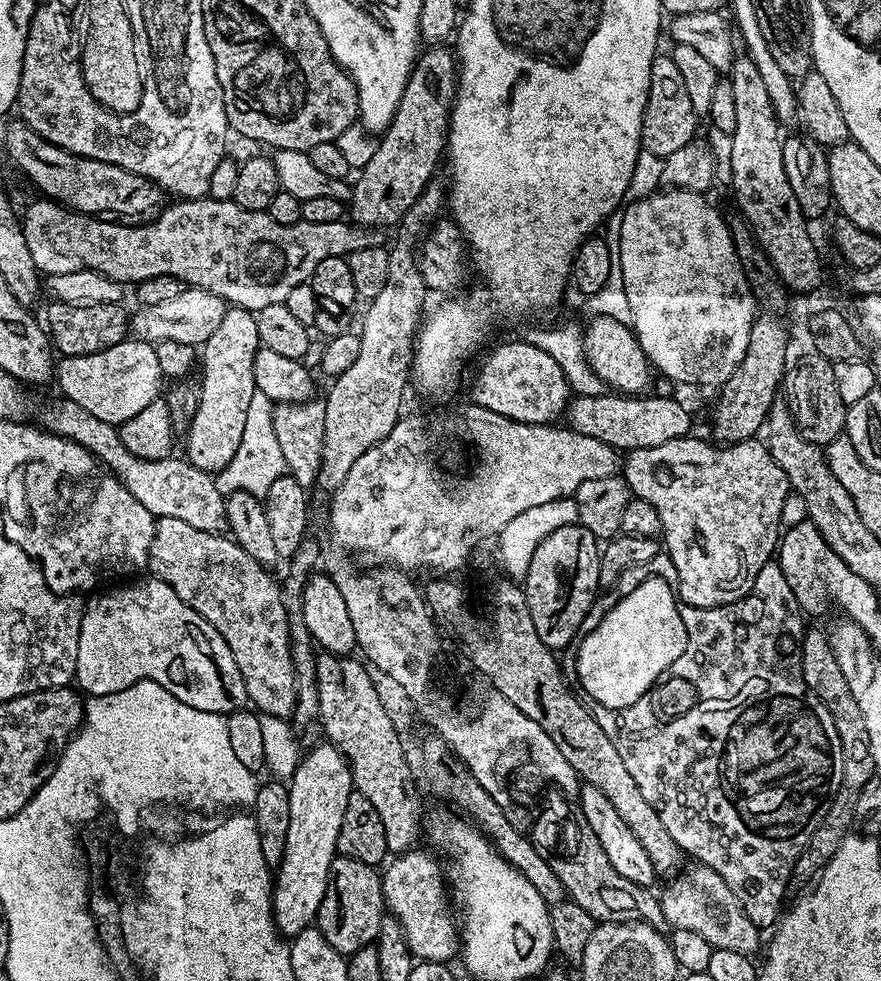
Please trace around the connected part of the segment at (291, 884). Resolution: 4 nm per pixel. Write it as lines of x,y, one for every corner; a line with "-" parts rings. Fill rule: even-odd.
321,742
317,748
306,751
299,757
296,772
288,784
290,794
290,831
286,833
286,850
279,868
274,872
272,885
272,916
276,920
276,930
281,936
291,938
302,930
316,924
316,915
320,912
322,898
330,891
330,862
338,855
338,829
342,827
342,813
346,810
346,801
354,791
352,775
346,758
337,748
327,742

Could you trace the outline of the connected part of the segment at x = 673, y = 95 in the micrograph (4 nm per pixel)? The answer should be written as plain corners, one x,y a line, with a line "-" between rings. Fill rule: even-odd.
657,54
650,66
650,90
640,131
641,149
662,157
674,154
674,150
686,146
697,135
696,124
698,117
694,114
694,106
690,106
682,73
678,71
678,66
674,66
671,55

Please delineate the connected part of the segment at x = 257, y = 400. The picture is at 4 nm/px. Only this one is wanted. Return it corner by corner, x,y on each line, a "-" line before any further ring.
256,391
254,398
250,398
250,404
246,406
246,424
242,426
238,450
234,450
230,462
214,476
218,490
224,497
235,492
249,492
262,498
268,493
270,486
274,486
274,482
278,482
278,478
285,475
286,458
282,458
282,450
278,446
278,437
275,436
272,425
273,407
272,401
261,392

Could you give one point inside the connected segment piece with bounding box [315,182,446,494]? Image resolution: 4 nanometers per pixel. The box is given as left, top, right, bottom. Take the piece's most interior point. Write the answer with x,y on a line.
363,404

